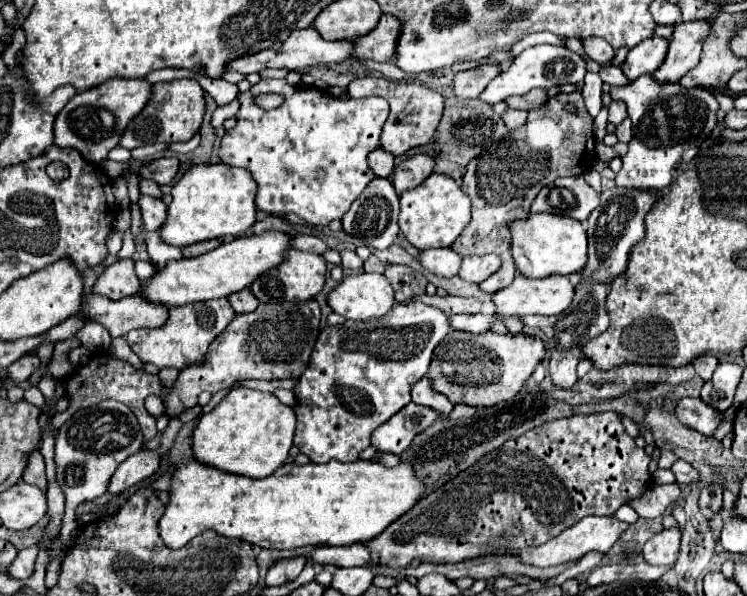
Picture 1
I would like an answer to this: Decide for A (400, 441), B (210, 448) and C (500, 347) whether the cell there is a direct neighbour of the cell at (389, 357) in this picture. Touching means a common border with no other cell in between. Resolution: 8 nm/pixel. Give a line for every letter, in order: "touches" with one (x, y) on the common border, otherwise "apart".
A: touches (386, 421)
B: touches (295, 424)
C: touches (433, 351)

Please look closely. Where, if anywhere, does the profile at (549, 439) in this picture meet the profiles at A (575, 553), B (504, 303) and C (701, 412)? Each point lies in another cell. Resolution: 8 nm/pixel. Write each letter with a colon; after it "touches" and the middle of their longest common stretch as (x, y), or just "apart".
A: touches (563, 530)
B: apart
C: apart

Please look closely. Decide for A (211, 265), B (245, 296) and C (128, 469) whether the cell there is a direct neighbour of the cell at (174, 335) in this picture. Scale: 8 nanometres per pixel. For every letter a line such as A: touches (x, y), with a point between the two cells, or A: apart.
A: touches (197, 301)
B: touches (231, 305)
C: apart

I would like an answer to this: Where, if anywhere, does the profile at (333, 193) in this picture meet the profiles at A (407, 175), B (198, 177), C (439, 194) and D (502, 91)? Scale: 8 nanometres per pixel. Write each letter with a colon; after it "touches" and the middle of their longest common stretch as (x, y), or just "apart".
A: apart
B: touches (251, 177)
C: apart
D: apart

